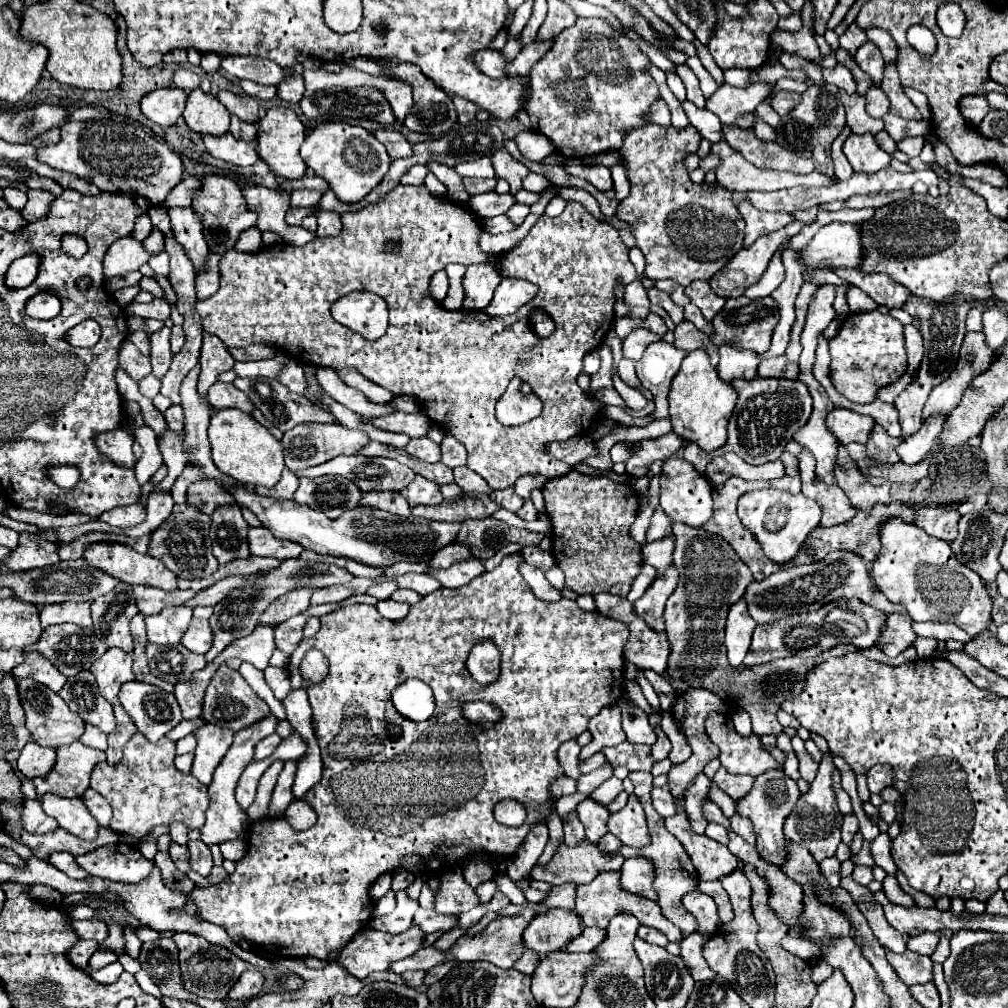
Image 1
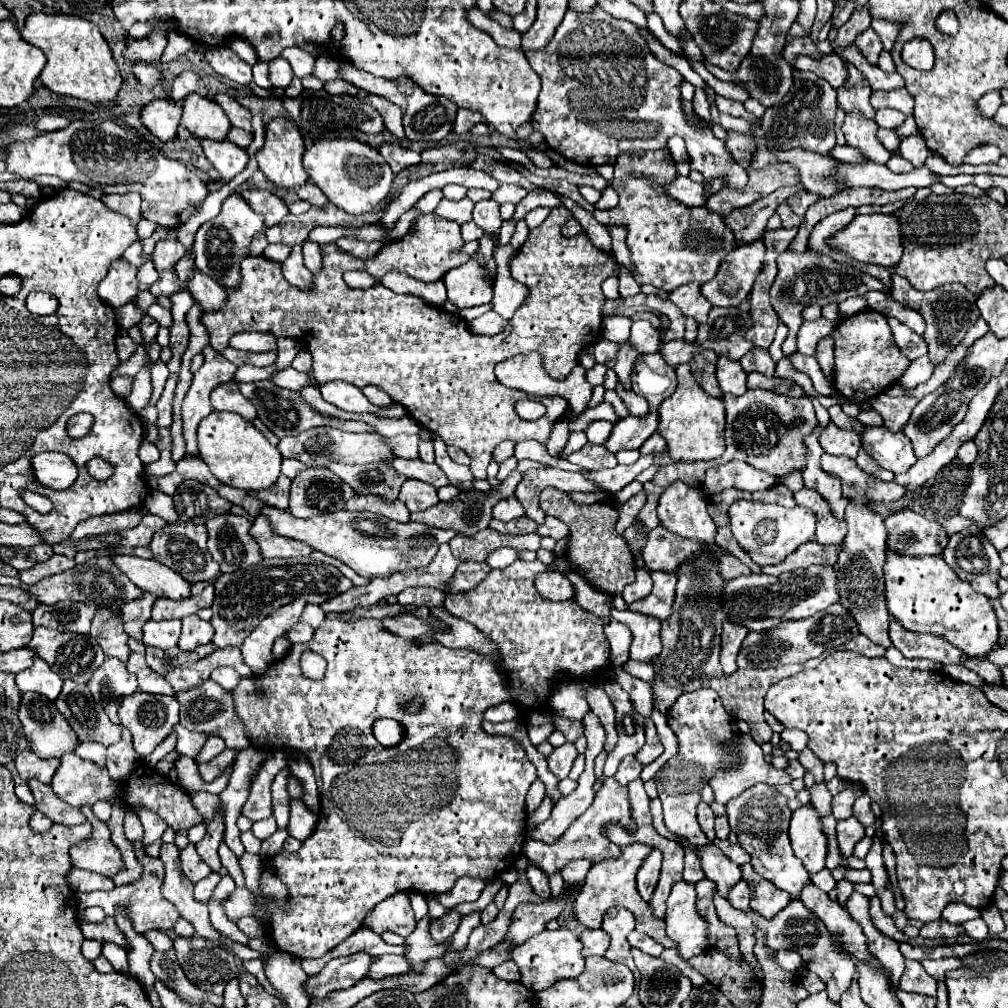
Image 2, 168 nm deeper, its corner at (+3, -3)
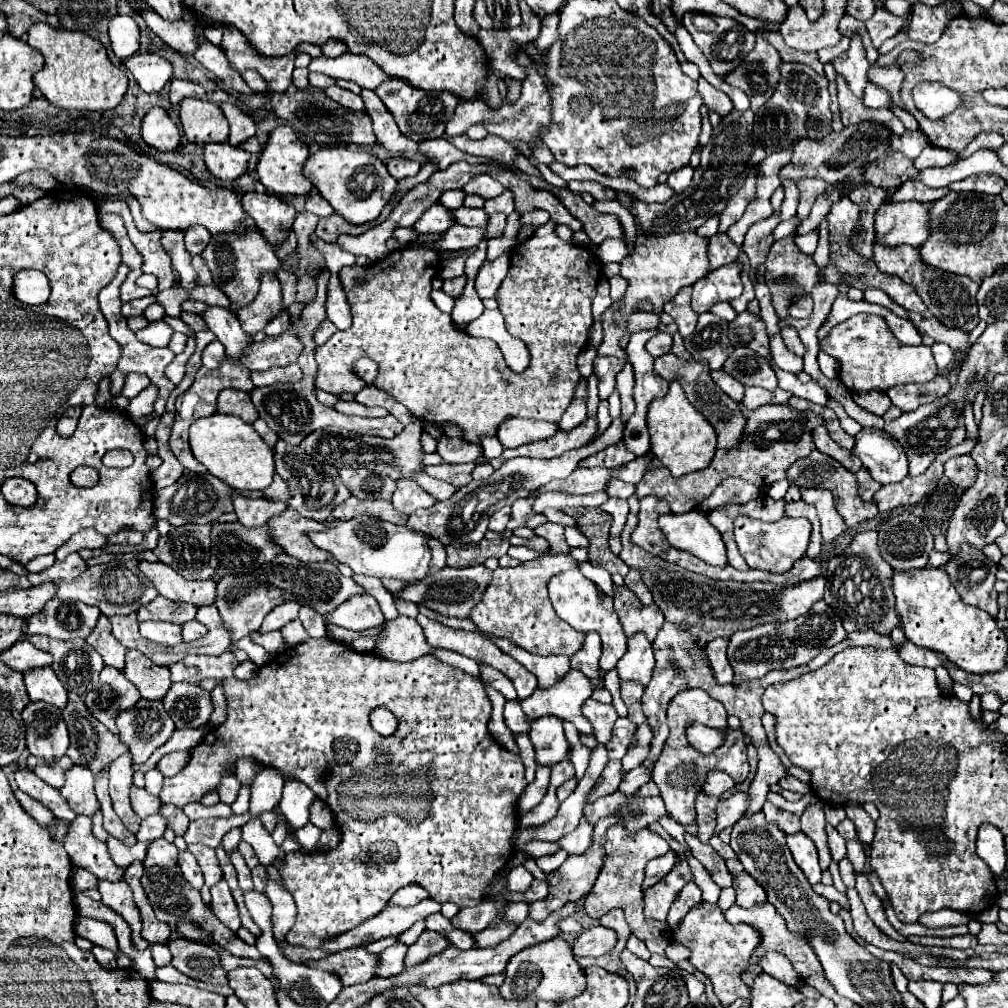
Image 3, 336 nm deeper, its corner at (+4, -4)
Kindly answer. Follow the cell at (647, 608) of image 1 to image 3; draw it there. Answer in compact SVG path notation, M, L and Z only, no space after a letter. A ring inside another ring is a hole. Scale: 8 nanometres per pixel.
M640 632L628 640L628 652L618 660L616 672L620 676L620 682L634 680L648 686L652 678L652 670L654 670L652 644Z

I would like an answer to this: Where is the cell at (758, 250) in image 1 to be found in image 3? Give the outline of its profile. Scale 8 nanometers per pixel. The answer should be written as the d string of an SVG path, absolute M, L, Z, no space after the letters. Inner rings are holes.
M734 262L730 266L722 266L718 270L712 270L700 282L696 282L690 306L696 314L704 314L714 304L734 300L740 294L742 294L740 264Z

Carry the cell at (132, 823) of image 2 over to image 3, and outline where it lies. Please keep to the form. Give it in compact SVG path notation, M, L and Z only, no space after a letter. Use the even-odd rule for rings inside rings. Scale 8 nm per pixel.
M120 756L116 758L110 768L108 768L108 780L110 780L110 798L112 798L112 806L114 812L120 816L120 820L124 822L124 826L136 834L138 826L140 826L140 816L132 810L130 806L130 786L132 786L132 758L130 756Z

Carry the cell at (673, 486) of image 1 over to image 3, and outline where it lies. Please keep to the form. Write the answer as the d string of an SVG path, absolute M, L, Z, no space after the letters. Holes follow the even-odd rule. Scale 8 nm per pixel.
M668 514L660 516L658 524L674 548L684 550L688 554L696 554L696 558L710 566L724 568L728 564L720 532L708 522L706 514Z

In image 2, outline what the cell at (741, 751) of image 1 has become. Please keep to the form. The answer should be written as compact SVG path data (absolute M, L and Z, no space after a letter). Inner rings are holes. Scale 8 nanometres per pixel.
M741 733L741 737L737 737L737 749L741 749L741 757L737 757L741 765L737 765L737 769L719 769L709 781L719 803L727 803L741 791L757 783L781 785L793 781L789 773L779 771L765 761L761 747L753 741L749 733Z

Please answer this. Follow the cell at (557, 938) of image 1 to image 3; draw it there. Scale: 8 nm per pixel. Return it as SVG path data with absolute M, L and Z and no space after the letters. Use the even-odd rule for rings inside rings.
M556 936L548 942L530 946L526 950L518 952L516 956L512 956L504 974L506 974L506 978L504 978L504 984L500 986L500 996L506 1000L566 1002L586 990L584 970L576 964L568 942L562 940L560 936Z

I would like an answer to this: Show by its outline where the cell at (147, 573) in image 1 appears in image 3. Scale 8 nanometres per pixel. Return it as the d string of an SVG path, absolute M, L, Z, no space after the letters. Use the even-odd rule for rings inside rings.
M140 562L140 570L154 582L158 592L174 602L210 606L216 602L216 580L186 580L162 562Z

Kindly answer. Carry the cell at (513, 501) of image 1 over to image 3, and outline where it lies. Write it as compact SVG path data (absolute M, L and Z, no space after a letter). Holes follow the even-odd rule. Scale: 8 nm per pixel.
M504 506L504 508L496 510L496 512L490 516L488 530L494 530L494 532L504 532L504 530L506 530L508 520L510 520L510 506Z

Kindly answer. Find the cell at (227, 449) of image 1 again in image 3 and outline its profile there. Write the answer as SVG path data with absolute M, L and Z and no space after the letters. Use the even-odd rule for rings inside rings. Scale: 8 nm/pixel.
M212 414L190 426L190 448L194 458L206 466L210 474L232 486L234 490L264 490L274 476L274 452L258 436L252 424L244 424L238 416Z

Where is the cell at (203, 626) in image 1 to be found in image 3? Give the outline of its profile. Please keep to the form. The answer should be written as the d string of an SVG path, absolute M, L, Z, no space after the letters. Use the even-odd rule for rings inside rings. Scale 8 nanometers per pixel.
M192 620L192 622L186 622L182 626L182 636L184 636L184 642L194 642L198 638L202 638L206 634L206 626L200 624L198 620Z

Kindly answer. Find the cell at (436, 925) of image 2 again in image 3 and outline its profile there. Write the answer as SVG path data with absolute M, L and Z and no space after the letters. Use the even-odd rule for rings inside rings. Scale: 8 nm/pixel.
M424 930L424 934L418 938L418 942L408 948L406 958L404 958L404 968L412 968L420 962L426 962L430 956L436 956L436 954L444 952L446 948L448 948L448 940L442 934Z

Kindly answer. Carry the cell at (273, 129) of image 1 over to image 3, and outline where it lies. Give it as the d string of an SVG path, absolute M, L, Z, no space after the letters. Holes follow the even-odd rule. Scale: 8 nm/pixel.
M278 126L264 144L264 150L258 160L260 182L266 186L266 190L274 192L276 196L308 196L312 190L312 182L308 182L308 178L304 178L302 174L308 156L308 146L296 136L296 132L288 126Z

